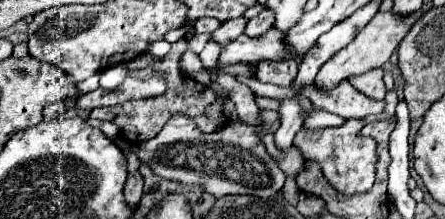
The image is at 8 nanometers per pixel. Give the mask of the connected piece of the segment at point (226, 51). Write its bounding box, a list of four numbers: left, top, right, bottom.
[218,28,286,66]

